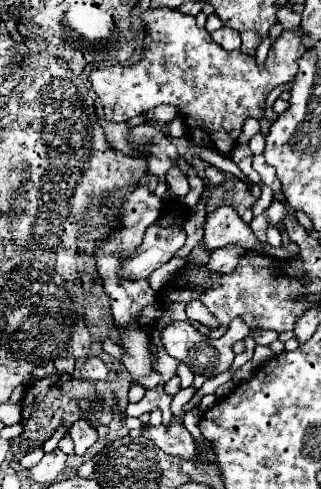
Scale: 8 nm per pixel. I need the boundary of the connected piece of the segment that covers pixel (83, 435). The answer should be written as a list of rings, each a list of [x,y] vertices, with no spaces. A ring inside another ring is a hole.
[[[77,420],[71,428],[69,428],[69,436],[73,438],[75,444],[75,454],[83,456],[87,448],[91,448],[97,442],[98,436],[93,426],[89,426],[85,420]]]

